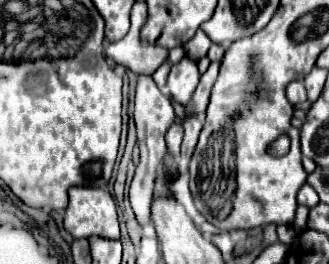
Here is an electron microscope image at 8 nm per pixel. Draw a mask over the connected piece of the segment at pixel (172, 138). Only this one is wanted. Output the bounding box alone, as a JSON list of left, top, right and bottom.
[166,124,182,156]

